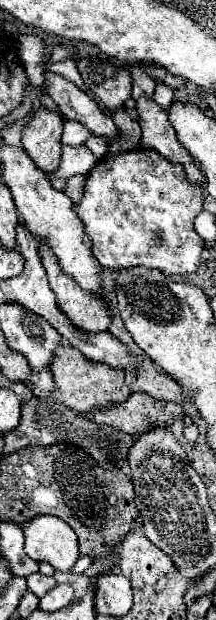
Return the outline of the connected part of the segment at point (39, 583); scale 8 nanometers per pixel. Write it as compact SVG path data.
M37 572L37 574L31 574L31 576L27 578L27 586L29 586L29 590L31 590L35 596L43 598L51 588L57 586L57 582L55 582L53 576L43 576L41 572Z

